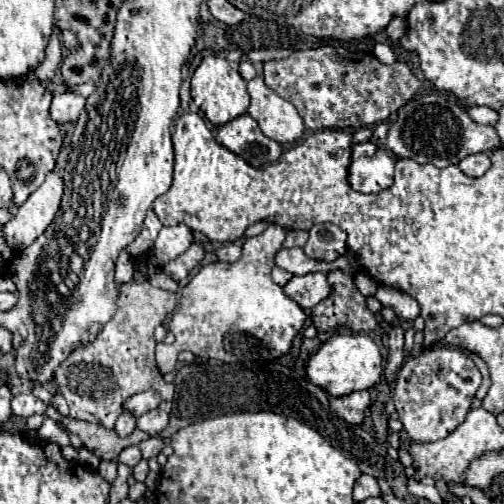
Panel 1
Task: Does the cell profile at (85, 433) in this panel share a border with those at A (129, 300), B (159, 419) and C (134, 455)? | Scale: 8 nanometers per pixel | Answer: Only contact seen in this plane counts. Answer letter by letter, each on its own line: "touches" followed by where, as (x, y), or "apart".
A: touches (91, 422)
B: touches (143, 431)
C: touches (124, 448)

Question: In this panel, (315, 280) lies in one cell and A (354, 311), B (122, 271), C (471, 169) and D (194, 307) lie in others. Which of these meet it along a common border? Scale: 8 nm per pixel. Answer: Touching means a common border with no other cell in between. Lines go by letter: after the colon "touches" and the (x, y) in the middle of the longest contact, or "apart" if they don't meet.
A: touches (323, 298)
B: apart
C: apart
D: touches (293, 300)

